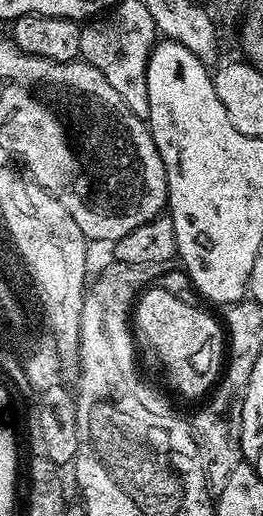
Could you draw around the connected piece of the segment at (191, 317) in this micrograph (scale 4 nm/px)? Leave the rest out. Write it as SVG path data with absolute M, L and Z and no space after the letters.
M157 285L149 286L139 292L134 303L134 334L141 344L152 350L154 358L160 362L168 383L180 395L188 399L196 399L199 395L207 396L222 374L222 364L226 358L226 332L221 320L215 319L208 311L188 303L187 298L180 298L168 293Z

